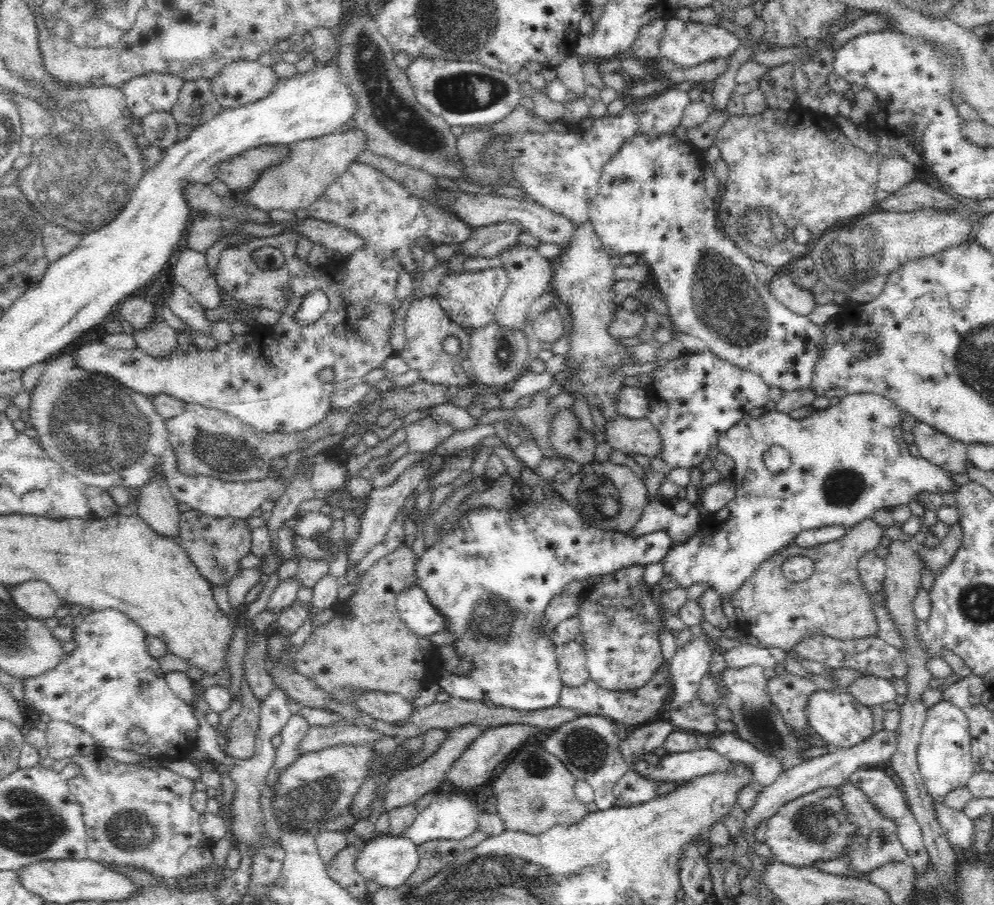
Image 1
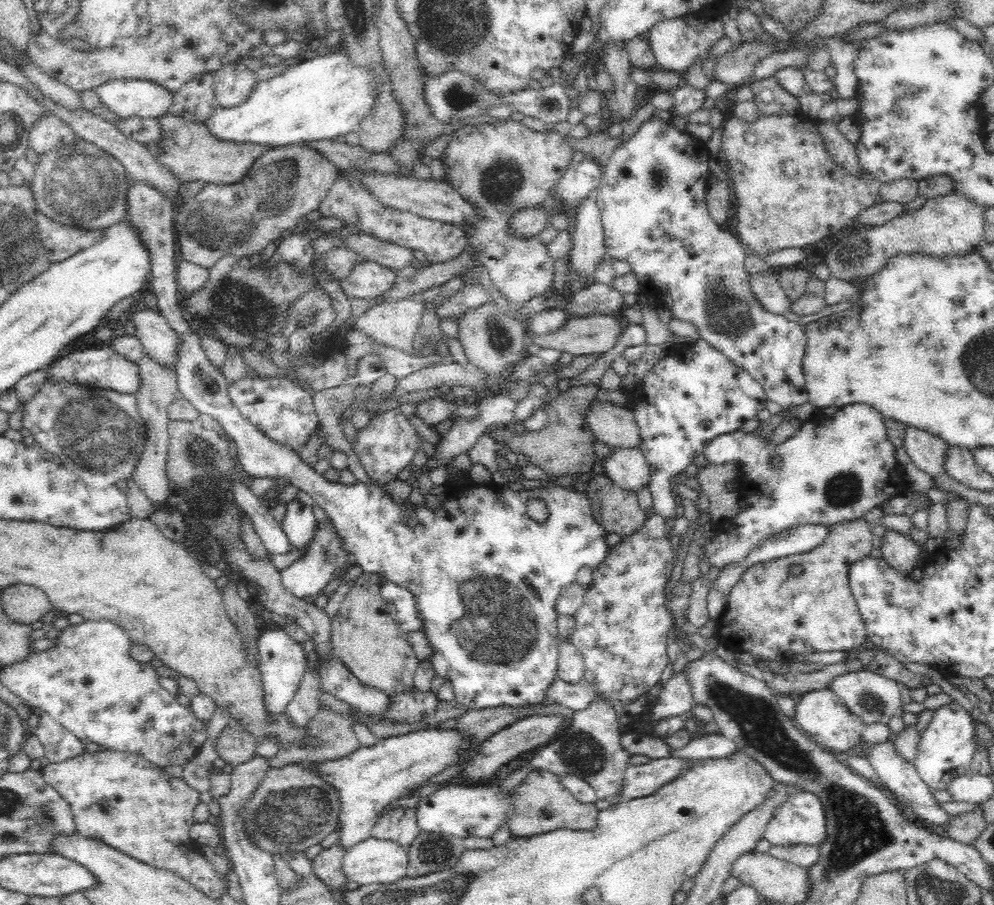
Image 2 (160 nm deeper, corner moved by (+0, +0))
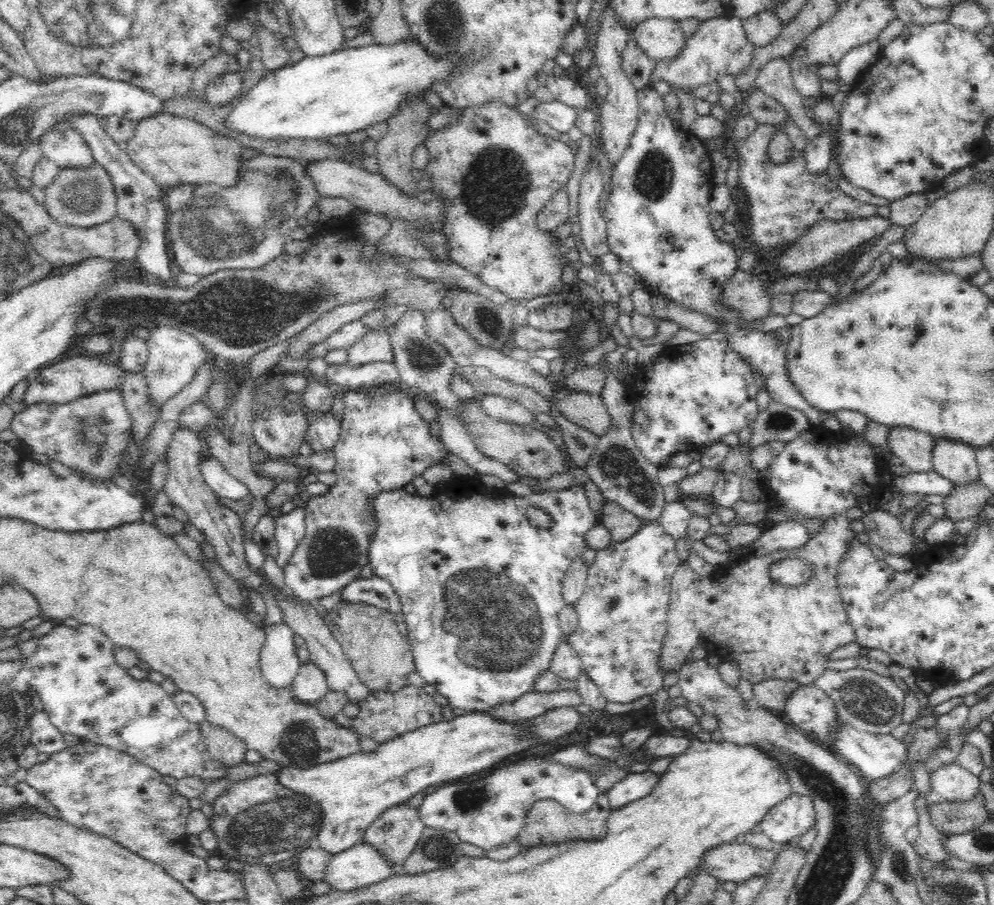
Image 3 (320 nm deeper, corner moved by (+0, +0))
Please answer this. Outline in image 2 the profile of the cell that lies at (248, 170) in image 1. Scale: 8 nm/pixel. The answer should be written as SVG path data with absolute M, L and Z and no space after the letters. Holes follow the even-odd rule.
M170 112L159 117L159 123L161 139L148 145L148 151L181 182L202 180L219 185L240 182L256 160L271 149L270 145L220 140L212 137L205 122L190 122Z

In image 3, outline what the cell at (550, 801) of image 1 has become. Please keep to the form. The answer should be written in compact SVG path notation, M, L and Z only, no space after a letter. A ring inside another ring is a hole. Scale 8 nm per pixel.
M602 793L596 806L592 806L592 810L588 810L584 814L576 814L558 802L544 798L530 806L530 810L526 814L526 826L518 833L517 840L523 848L538 846L538 844L560 844L566 840L600 840L608 832L606 820L608 820L610 812L607 793Z

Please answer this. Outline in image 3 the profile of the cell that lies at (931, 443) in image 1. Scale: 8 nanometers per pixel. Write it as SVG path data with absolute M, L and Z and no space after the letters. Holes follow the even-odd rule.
M895 426L891 427L887 439L893 456L905 464L910 472L933 470L934 438L931 434L920 432L918 429Z

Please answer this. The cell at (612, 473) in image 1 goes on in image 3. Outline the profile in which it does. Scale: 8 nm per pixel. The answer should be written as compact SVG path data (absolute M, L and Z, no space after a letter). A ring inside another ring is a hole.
M606 501L603 505L601 523L611 533L612 542L618 543L637 534L643 528L645 521L634 517L620 505Z

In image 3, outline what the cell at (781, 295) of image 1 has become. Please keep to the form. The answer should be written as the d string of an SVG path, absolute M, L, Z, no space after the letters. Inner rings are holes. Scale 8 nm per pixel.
M738 269L725 284L722 305L737 310L739 317L750 322L772 314L772 297L766 293L764 283L751 271Z

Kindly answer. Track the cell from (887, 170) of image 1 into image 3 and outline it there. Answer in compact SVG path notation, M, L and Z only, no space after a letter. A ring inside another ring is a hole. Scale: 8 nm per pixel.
M916 192L902 196L898 200L890 200L890 222L892 226L902 226L908 228L916 224L916 220L926 212L929 206L927 193Z

